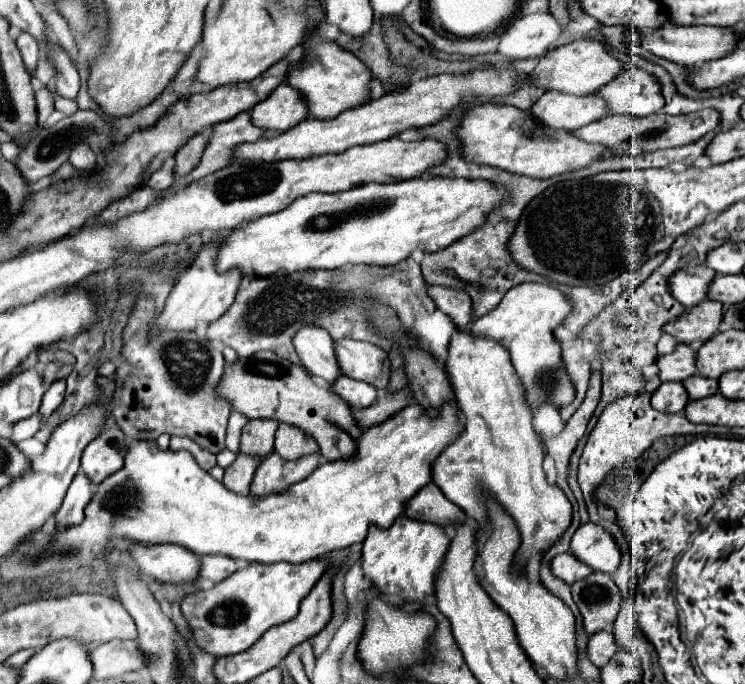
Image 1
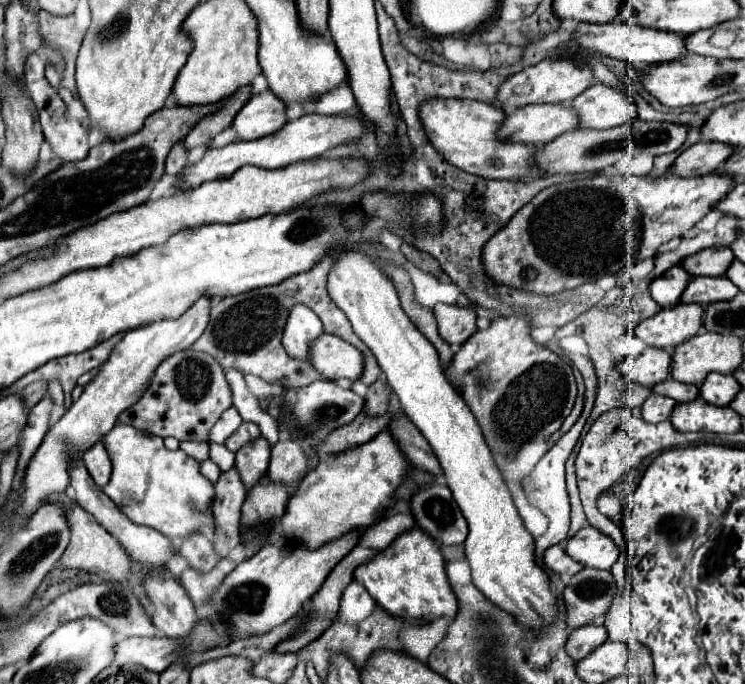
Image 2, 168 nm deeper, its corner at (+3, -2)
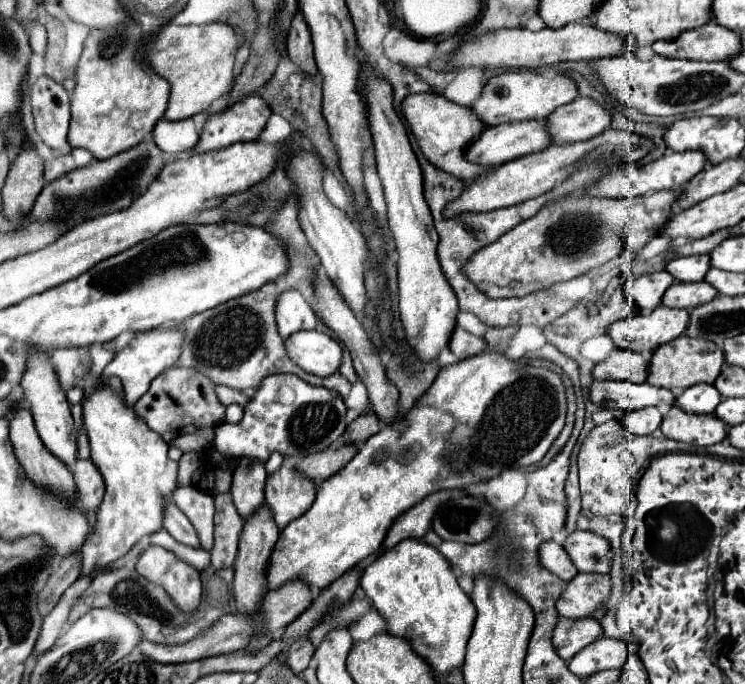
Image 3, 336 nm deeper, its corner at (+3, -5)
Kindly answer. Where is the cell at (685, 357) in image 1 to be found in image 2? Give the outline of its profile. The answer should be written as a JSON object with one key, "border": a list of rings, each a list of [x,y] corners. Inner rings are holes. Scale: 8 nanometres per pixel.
{"border":[[[653,346],[653,348],[647,348],[641,356],[623,360],[619,368],[633,384],[655,386],[671,376],[673,356],[667,350]]]}

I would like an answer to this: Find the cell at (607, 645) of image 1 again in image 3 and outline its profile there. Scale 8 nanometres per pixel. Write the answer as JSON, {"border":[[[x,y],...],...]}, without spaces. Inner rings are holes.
{"border":[[[595,617],[583,619],[559,619],[553,629],[553,645],[561,659],[569,661],[575,653],[601,637],[603,629]]]}

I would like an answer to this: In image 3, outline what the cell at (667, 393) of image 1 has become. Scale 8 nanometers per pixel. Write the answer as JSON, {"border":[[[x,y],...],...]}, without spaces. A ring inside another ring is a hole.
{"border":[[[645,407],[639,411],[631,411],[623,419],[623,427],[627,427],[627,431],[635,437],[651,435],[655,429],[659,429],[659,425],[661,425],[661,413],[657,411],[657,407]]]}

